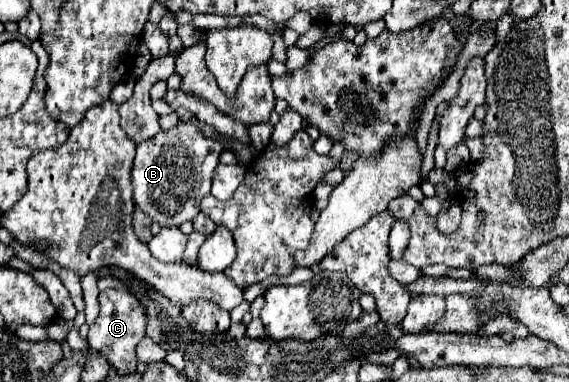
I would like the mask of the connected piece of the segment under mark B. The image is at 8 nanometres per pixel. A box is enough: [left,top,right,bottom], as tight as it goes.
[131,122,223,226]

